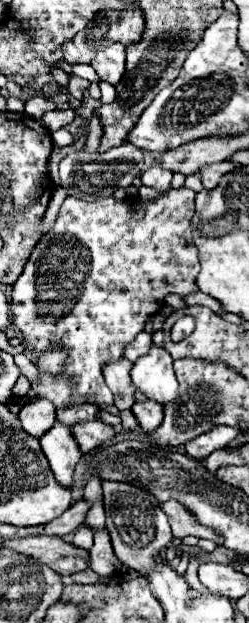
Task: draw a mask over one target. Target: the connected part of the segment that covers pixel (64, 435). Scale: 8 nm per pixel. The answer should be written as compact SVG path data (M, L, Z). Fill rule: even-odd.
M57 420L53 424L53 428L49 432L45 432L45 436L39 438L39 444L51 464L55 478L63 486L71 488L73 470L81 458L81 450L77 448L77 440L73 438L71 426Z

